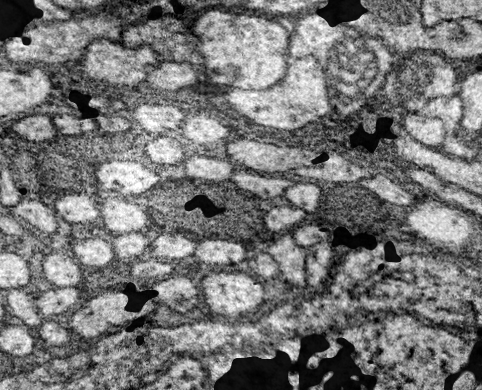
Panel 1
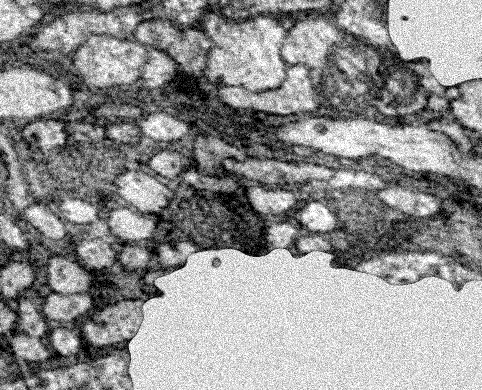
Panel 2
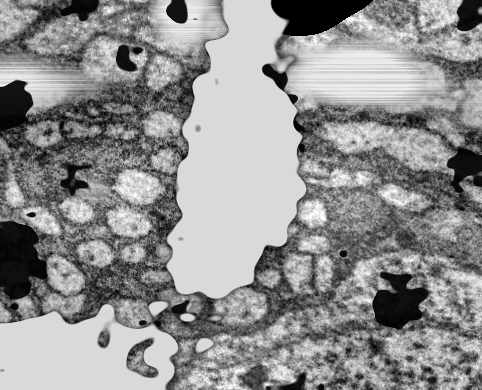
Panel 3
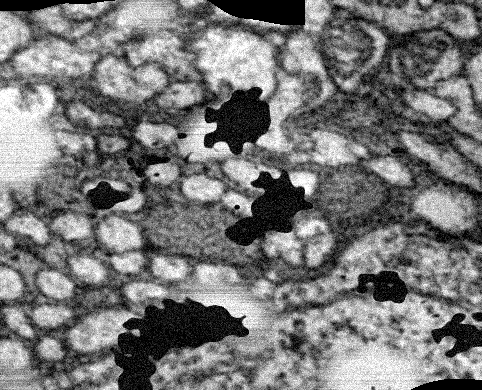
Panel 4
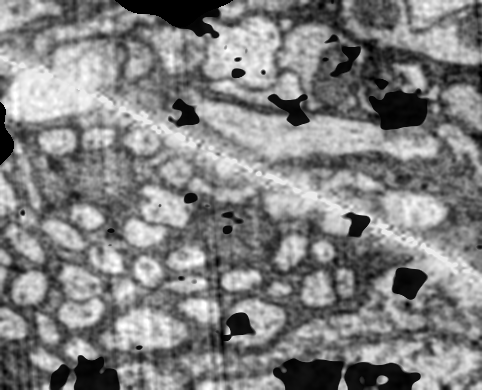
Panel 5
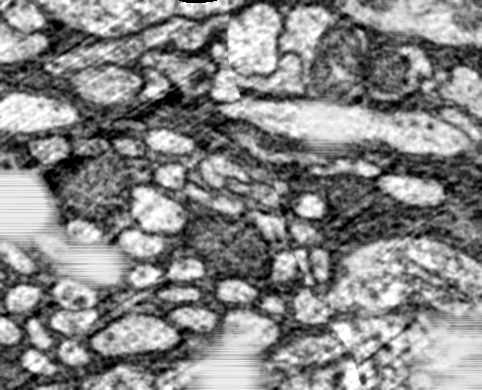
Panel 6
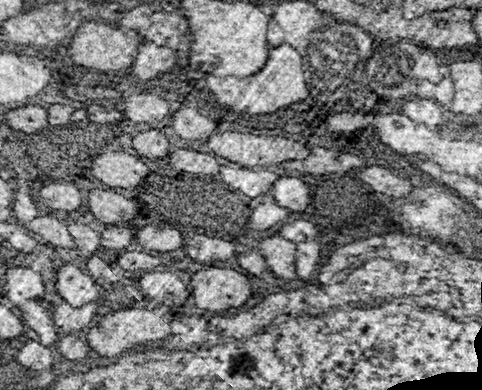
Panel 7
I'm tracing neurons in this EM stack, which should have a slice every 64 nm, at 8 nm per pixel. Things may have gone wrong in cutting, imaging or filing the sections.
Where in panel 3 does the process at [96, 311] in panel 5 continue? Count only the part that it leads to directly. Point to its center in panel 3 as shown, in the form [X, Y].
[53, 305]

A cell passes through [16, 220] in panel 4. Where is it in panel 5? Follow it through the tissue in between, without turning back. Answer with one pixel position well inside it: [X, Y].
[62, 234]

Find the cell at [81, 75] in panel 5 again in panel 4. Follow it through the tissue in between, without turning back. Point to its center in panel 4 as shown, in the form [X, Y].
[114, 78]

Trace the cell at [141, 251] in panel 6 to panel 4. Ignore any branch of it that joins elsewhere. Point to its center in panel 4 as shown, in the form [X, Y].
[117, 233]

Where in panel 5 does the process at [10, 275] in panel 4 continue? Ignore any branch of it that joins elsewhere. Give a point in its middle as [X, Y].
[30, 288]

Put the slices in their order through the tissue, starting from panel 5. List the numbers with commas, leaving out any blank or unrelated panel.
5, 6, 2, 3, 7, 1, 4

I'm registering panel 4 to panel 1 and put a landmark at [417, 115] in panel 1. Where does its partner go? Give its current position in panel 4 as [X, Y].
[425, 93]

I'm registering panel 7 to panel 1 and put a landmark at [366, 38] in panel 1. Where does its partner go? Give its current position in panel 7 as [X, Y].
[345, 25]

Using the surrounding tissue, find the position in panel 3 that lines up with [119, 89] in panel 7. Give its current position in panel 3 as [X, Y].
[133, 103]

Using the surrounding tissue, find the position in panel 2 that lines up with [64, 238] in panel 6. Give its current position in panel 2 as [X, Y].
[59, 216]

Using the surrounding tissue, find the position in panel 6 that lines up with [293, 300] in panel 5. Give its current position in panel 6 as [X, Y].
[288, 319]

